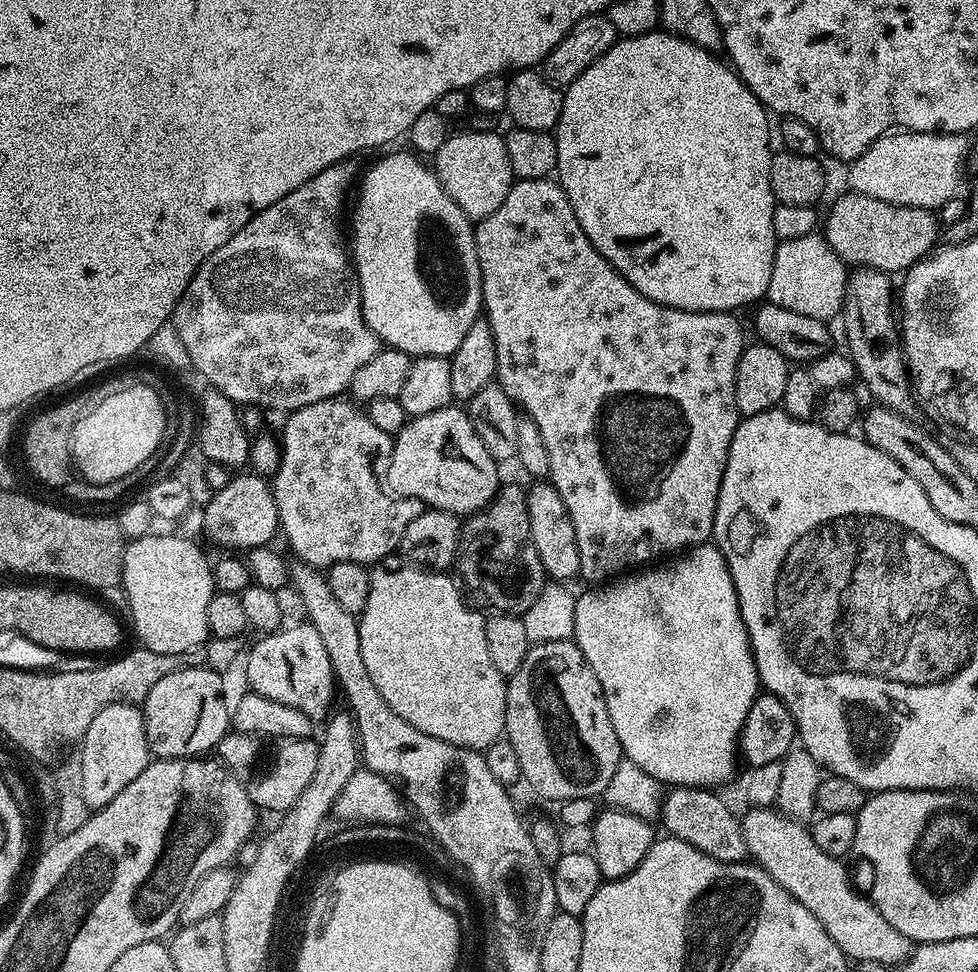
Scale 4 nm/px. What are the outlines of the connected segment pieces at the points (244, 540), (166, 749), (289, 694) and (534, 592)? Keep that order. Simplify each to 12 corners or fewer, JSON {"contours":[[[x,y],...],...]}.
{"contours":[[[233,475],[202,508],[224,550],[262,548],[280,532],[271,483]],[[180,668],[142,701],[158,760],[211,753],[230,730],[221,673]],[[312,624],[261,635],[247,687],[323,722],[338,696]],[[505,483],[463,521],[462,591],[523,617],[544,567],[522,526],[526,492]]]}

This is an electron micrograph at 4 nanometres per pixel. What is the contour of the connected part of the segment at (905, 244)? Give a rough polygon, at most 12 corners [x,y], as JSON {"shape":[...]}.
{"shape":[[845,191],[822,220],[845,265],[903,274],[937,247],[933,209]]}

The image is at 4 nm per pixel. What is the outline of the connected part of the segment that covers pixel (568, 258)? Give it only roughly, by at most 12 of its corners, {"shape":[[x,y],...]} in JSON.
{"shape":[[552,178],[474,231],[579,579],[712,540],[731,312],[638,294]]}

